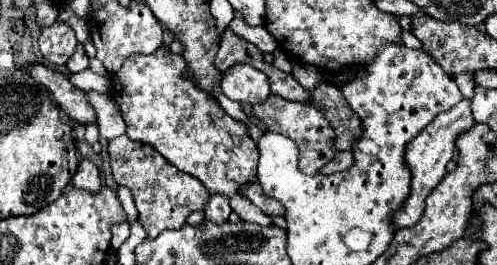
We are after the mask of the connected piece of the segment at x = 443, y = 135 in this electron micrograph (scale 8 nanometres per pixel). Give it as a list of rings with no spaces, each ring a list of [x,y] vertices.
[[[462,99],[458,105],[454,105],[452,109],[440,113],[430,125],[426,125],[406,147],[406,163],[412,171],[412,187],[410,187],[410,197],[406,199],[402,211],[398,211],[394,215],[394,223],[402,229],[402,227],[412,227],[422,211],[424,211],[424,199],[432,193],[432,189],[444,179],[446,175],[446,165],[454,155],[456,149],[456,141],[462,133],[466,133],[468,129],[472,129],[476,125],[474,117],[472,117],[472,109],[470,109],[470,99]]]

